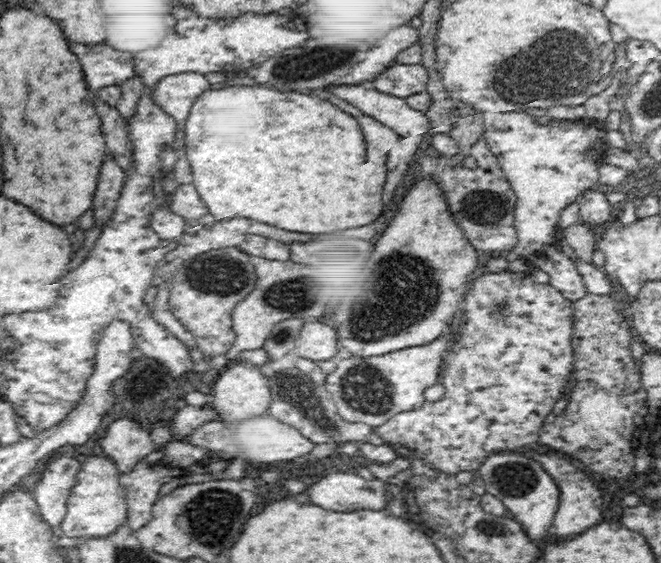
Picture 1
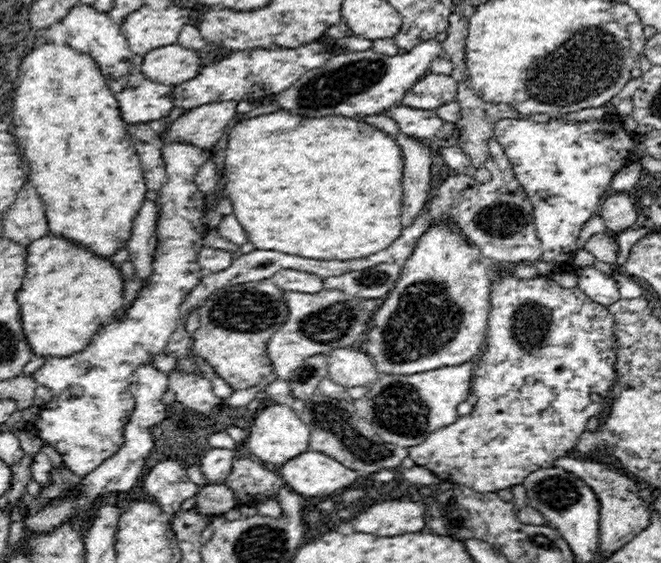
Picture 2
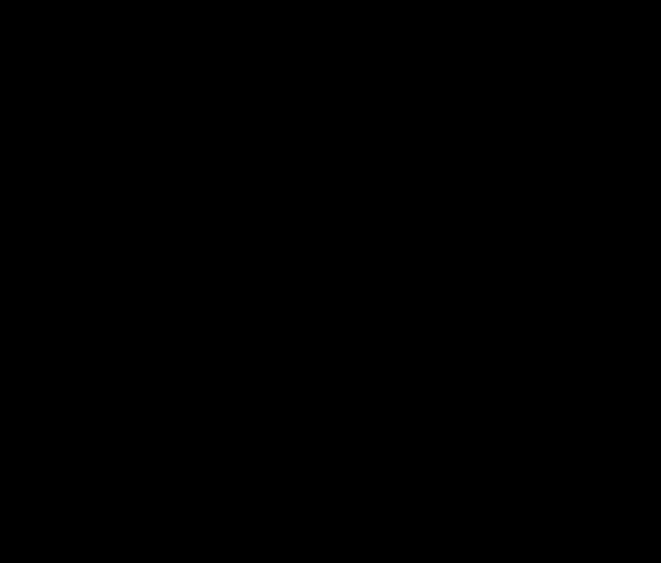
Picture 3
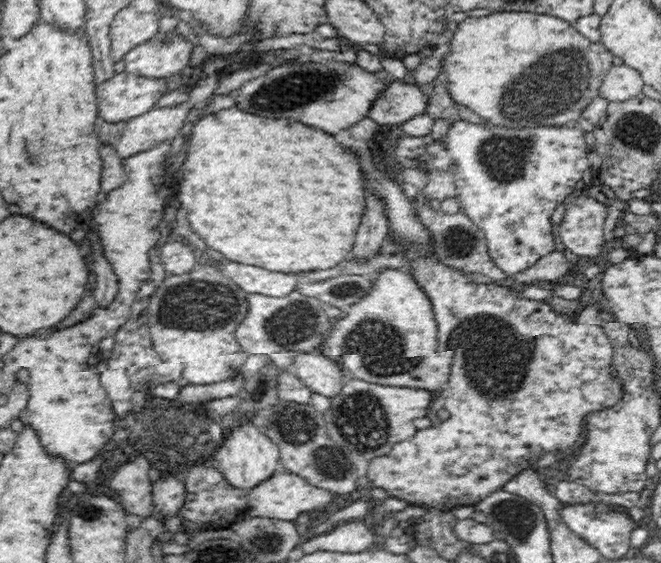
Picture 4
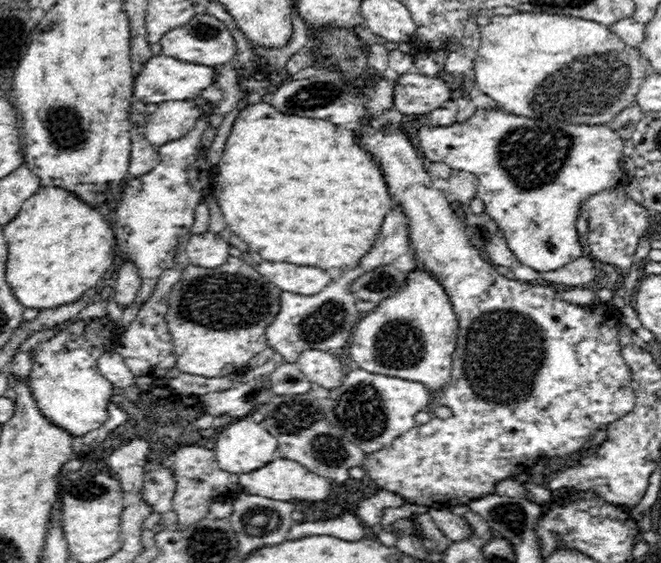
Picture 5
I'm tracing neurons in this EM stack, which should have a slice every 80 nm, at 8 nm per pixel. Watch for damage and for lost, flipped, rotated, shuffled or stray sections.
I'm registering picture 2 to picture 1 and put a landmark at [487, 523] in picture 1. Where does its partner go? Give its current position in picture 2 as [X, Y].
[533, 534]

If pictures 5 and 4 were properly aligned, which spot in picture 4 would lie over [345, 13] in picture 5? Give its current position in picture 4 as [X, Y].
[311, 12]

